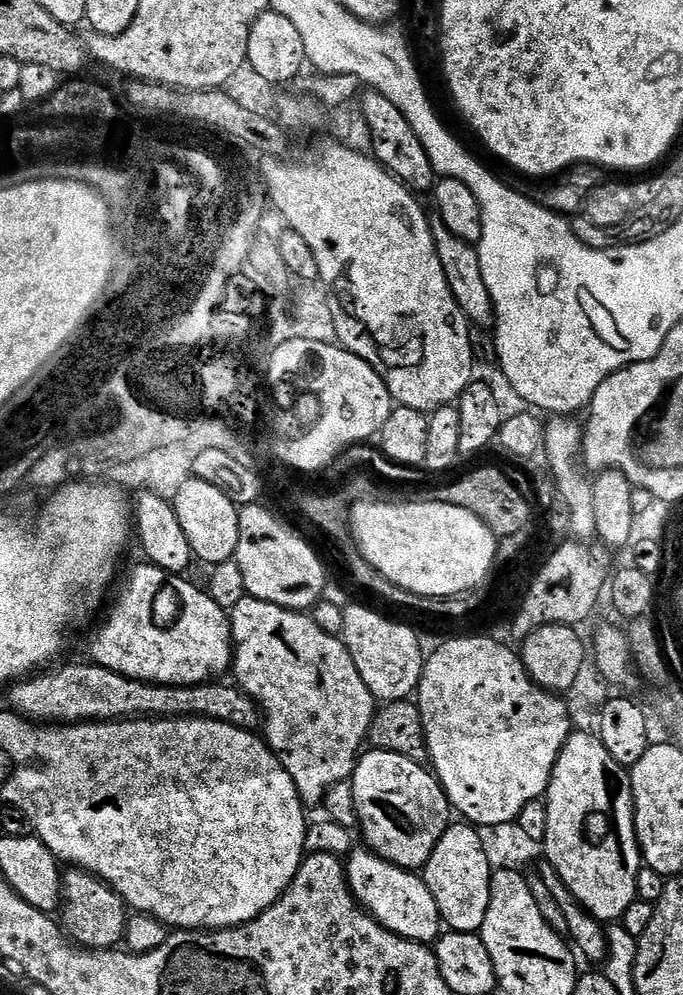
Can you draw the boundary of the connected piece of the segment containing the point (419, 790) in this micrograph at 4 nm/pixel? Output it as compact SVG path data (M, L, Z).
M372 748L357 759L350 777L355 817L367 849L408 871L423 869L428 855L450 826L448 796L441 788L440 781L425 768L421 761Z

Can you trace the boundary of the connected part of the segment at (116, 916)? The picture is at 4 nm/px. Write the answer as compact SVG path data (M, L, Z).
M68 870L62 876L63 927L67 935L83 949L115 949L124 939L129 913L123 898L109 884L91 872Z

